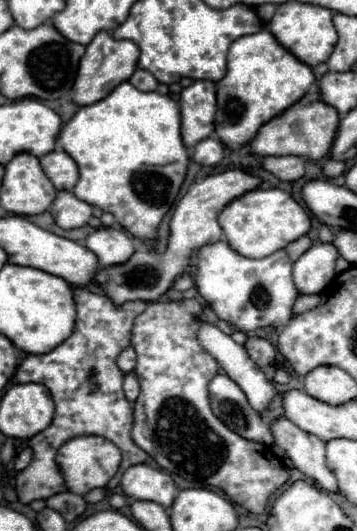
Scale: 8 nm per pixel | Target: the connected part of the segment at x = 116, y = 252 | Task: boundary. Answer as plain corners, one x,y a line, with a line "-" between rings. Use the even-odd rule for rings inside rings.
105,226
93,230
87,236
85,246
97,256
99,266
103,268
111,264
123,264
123,260
127,260
127,256
135,252
133,240
129,238
129,234
125,234
125,230

